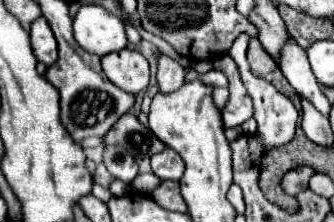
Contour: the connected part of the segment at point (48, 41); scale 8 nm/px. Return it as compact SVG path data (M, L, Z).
M43 16L31 24L29 36L31 36L31 46L37 60L51 66L57 60L57 42Z

